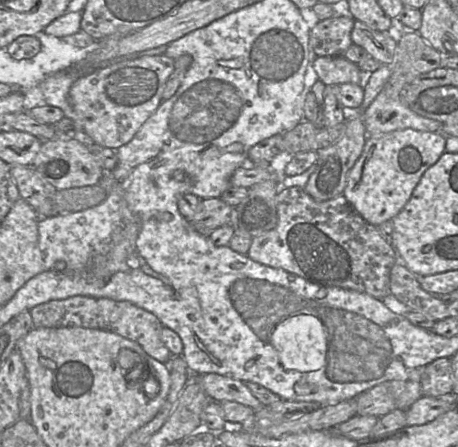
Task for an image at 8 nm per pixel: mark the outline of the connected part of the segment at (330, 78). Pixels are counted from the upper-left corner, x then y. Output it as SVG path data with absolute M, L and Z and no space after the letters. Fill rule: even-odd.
M344 56L315 57L311 68L318 80L326 86L343 83L360 83L360 70L358 66Z

